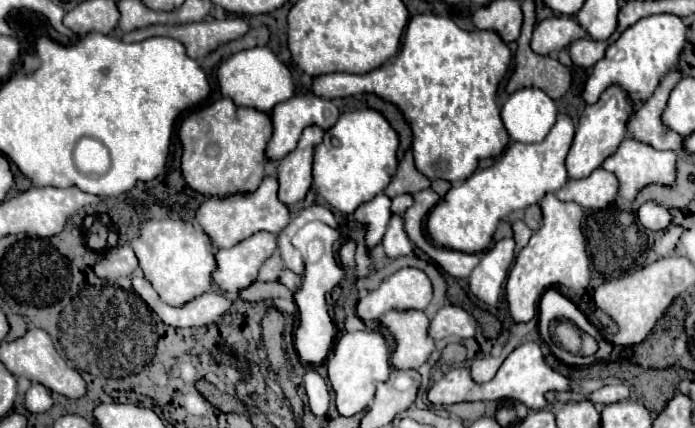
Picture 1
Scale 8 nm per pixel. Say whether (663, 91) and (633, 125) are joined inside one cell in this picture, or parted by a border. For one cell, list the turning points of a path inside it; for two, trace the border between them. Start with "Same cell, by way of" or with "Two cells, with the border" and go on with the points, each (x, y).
Same cell, by way of (654, 112)

